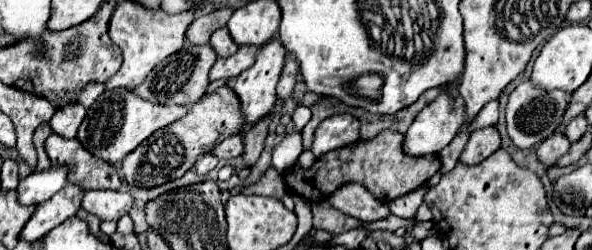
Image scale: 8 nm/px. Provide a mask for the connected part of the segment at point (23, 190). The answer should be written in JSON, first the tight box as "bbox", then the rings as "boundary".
{"bbox":[17,166,69,204],"boundary":[[[49,166],[43,172],[31,172],[27,178],[23,178],[17,186],[17,198],[21,198],[21,204],[41,204],[49,200],[55,192],[59,192],[67,182],[69,166]]]}

